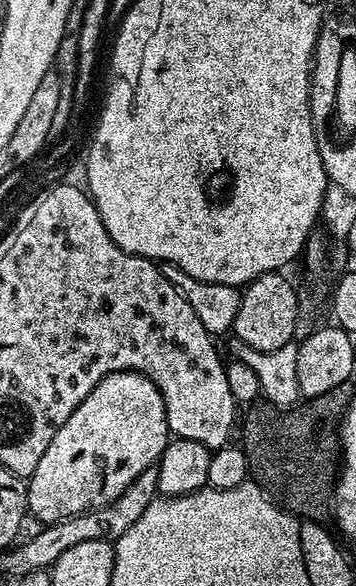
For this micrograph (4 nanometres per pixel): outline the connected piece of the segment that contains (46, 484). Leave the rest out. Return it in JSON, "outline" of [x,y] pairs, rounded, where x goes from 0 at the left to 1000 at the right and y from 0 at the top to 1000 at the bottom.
{"outline":[[[323,635],[287,645],[287,652],[275,652],[275,659],[264,659],[242,679],[230,679],[208,706],[174,720],[140,761],[129,761],[129,775],[107,782],[96,809],[76,814],[79,874],[101,879],[115,896],[132,898],[320,857],[346,843],[354,829],[365,829],[365,823],[399,809],[399,802],[430,797],[447,787],[475,749],[461,674],[444,659],[433,659],[424,645],[396,635]]]}

